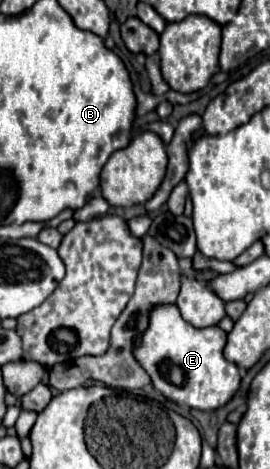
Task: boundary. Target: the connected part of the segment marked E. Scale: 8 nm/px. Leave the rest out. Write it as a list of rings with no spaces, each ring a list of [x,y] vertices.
[[[153,305],[153,313],[149,313],[149,329],[137,335],[133,343],[133,355],[137,363],[149,373],[153,387],[163,393],[167,399],[177,405],[189,405],[193,409],[211,411],[225,405],[235,391],[239,389],[237,365],[223,357],[223,347],[227,341],[227,333],[217,327],[193,327],[187,323],[177,305]]]

